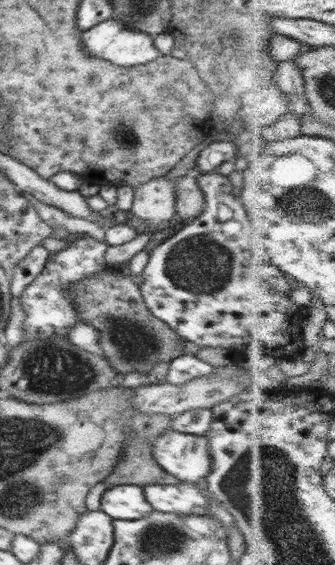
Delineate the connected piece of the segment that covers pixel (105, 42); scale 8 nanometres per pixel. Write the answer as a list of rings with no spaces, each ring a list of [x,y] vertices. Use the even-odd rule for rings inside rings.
[[[108,19],[81,32],[84,52],[120,67],[132,67],[158,60],[162,55],[154,47],[153,36],[130,30],[122,21]]]

